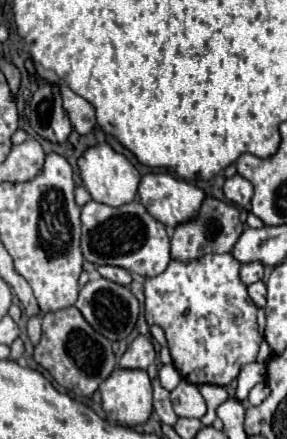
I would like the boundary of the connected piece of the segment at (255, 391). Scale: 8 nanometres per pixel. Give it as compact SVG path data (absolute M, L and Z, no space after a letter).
M258 383L250 389L250 395L248 395L248 405L260 405L266 397L268 397L270 389L266 383Z

